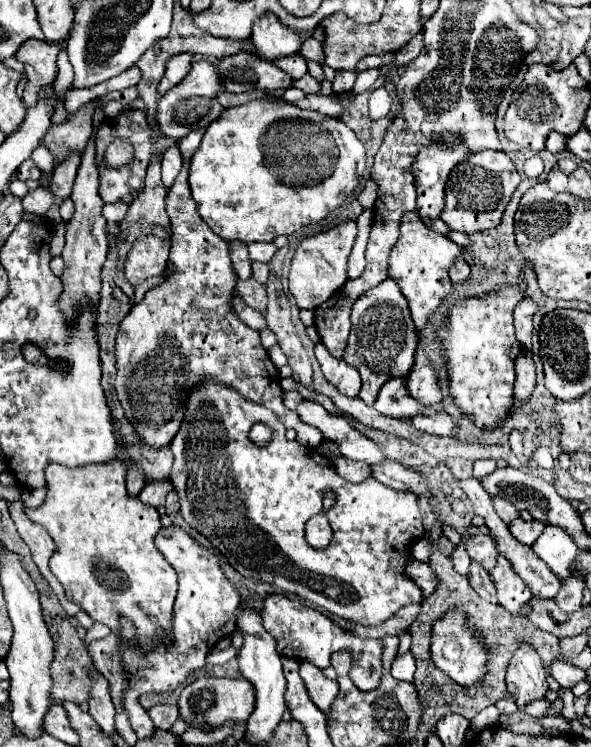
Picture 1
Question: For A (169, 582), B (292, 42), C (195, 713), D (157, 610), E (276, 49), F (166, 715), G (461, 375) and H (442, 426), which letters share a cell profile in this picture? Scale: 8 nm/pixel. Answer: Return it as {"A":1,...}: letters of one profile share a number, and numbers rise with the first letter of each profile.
{"A":1,"B":2,"C":3,"D":1,"E":2,"F":4,"G":5,"H":6}

